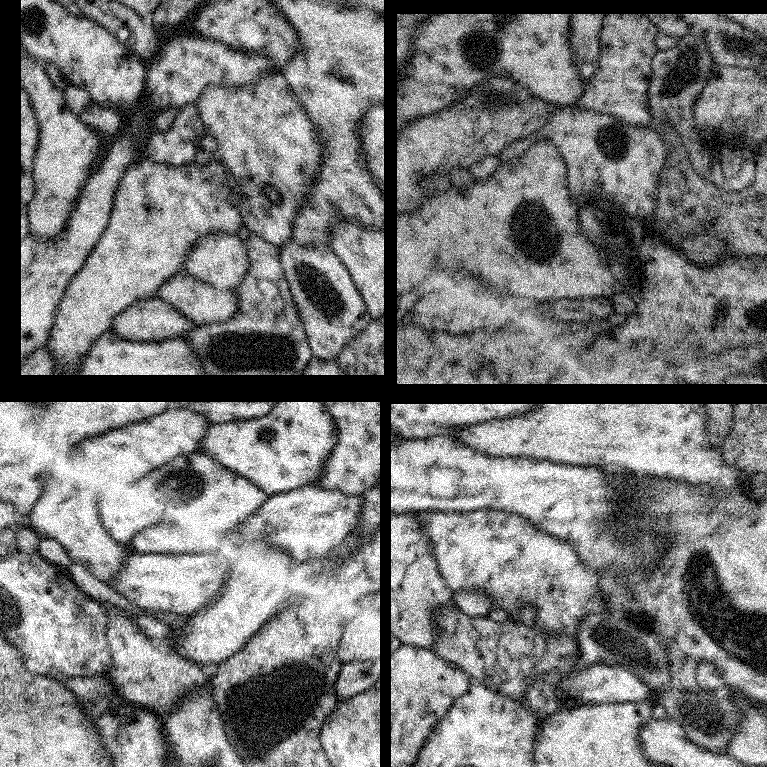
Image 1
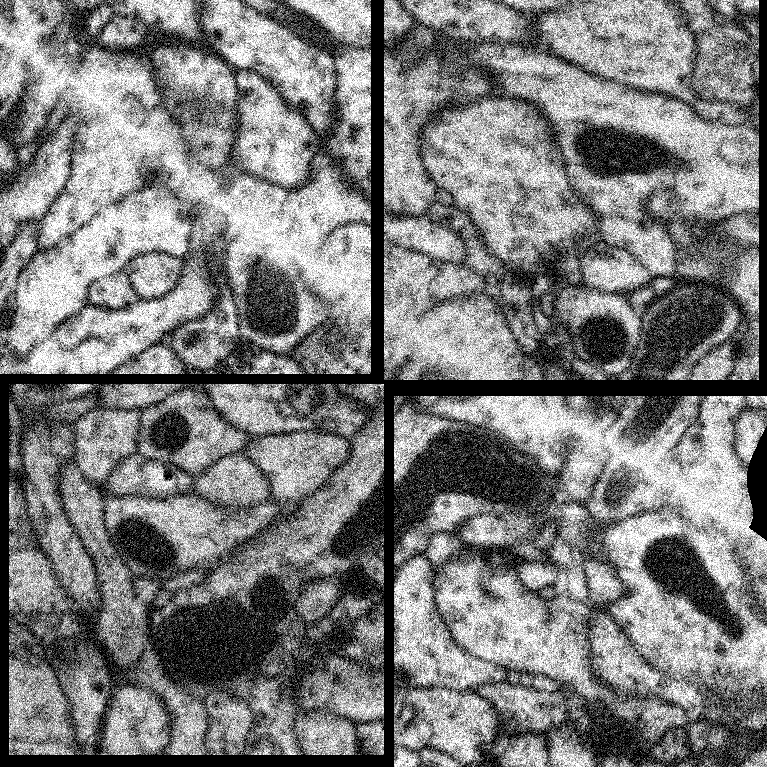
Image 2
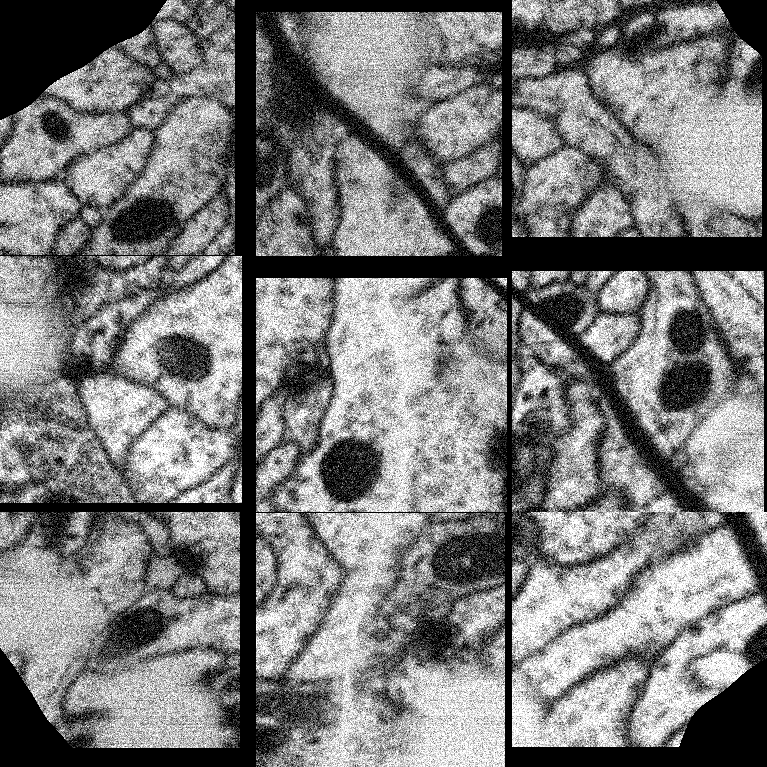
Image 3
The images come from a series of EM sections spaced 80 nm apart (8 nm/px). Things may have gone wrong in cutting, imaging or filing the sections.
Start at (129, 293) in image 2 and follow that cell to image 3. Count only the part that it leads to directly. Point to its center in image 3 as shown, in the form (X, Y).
(627, 290)

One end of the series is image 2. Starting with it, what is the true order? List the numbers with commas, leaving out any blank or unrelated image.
2, 1, 3

